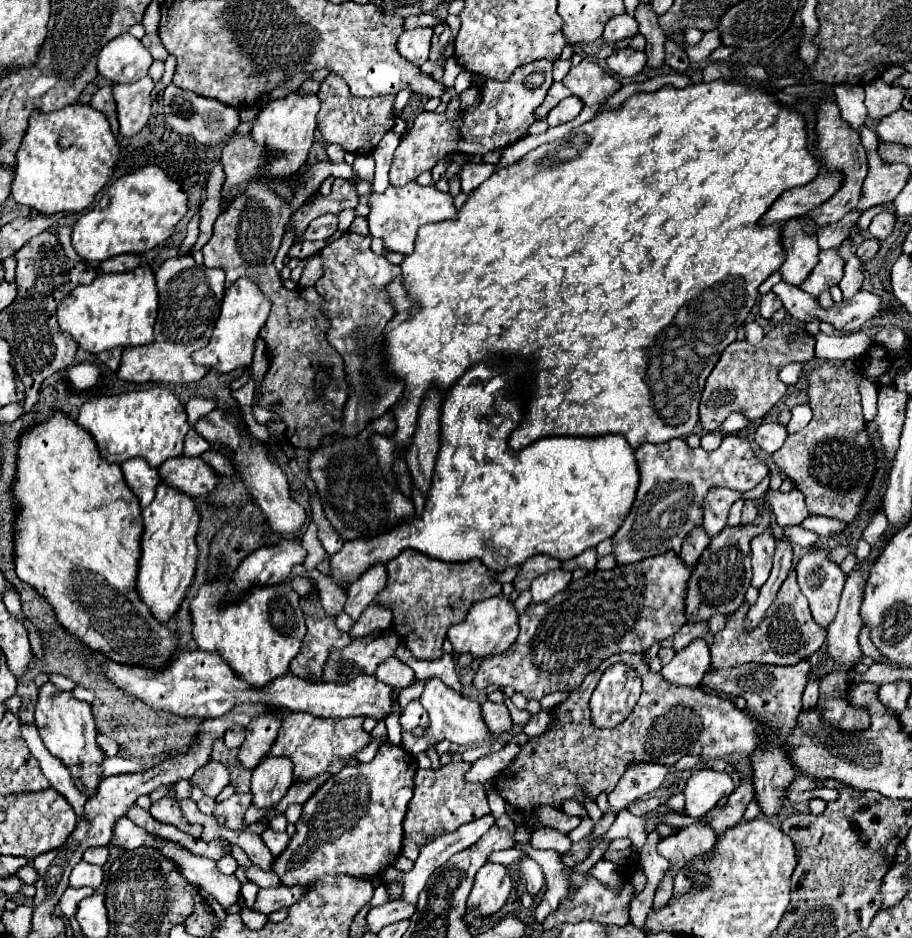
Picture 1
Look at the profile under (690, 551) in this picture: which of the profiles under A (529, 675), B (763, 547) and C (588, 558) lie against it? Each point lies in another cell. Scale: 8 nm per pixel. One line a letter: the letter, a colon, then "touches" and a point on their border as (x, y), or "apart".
A: touches (683, 560)
B: apart
C: apart

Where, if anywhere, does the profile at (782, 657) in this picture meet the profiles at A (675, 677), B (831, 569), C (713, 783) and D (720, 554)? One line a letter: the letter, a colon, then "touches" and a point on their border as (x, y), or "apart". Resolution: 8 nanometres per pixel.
A: touches (709, 655)
B: touches (807, 600)
C: apart
D: touches (736, 609)

